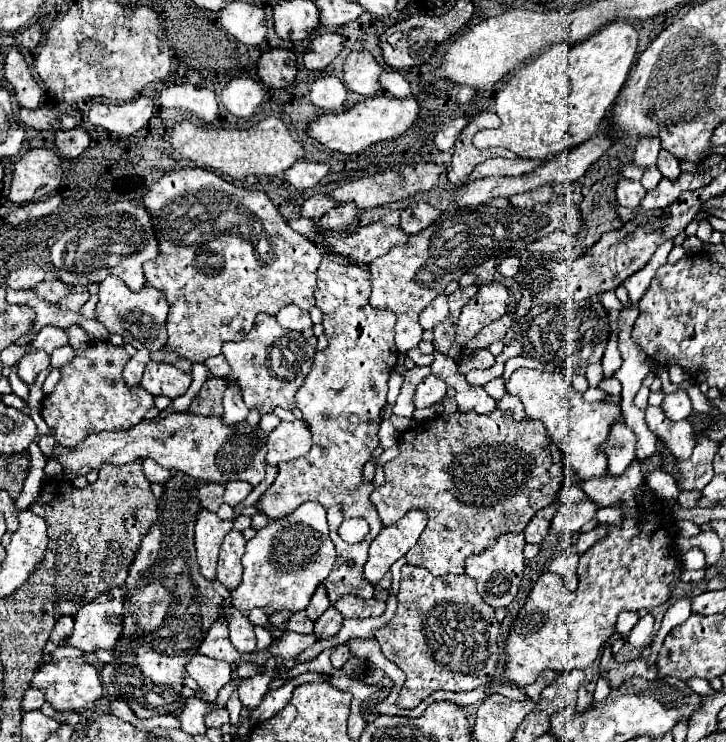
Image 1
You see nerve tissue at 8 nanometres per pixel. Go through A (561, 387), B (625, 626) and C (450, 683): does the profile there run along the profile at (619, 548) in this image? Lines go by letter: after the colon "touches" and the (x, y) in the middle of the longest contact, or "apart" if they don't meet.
A: touches (592, 477)
B: touches (619, 614)
C: touches (502, 653)

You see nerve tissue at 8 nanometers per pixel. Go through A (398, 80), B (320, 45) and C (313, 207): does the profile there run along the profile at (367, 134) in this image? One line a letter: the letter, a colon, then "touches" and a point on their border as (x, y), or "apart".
A: touches (400, 98)
B: apart
C: apart

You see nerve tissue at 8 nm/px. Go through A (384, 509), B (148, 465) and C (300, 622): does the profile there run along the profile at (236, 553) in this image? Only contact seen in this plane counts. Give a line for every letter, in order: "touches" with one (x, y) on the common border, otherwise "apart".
A: apart
B: apart
C: apart

